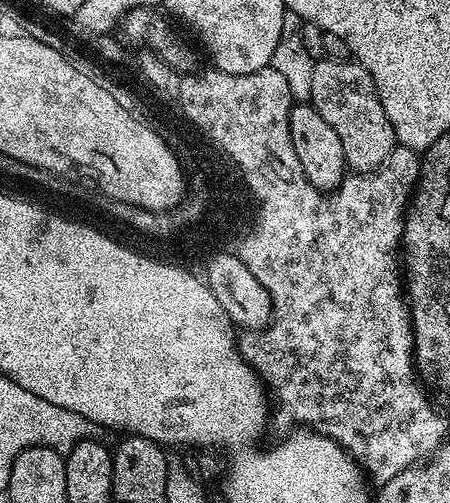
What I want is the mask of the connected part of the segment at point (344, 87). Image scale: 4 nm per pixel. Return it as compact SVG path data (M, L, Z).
M318 60L309 100L313 108L323 114L323 119L335 126L335 134L339 134L339 142L343 145L345 163L354 173L376 172L393 153L399 138L393 132L391 122L387 122L371 74L356 60Z

